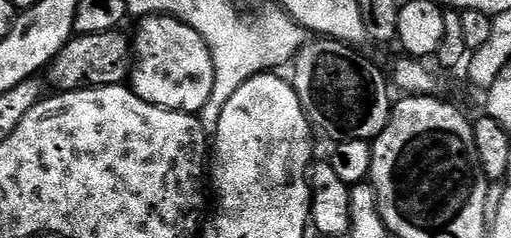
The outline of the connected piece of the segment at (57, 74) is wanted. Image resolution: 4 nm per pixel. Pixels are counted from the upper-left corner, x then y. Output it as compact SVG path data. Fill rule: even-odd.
M114 30L103 34L74 35L63 46L63 50L55 57L47 69L49 84L54 93L74 92L84 88L102 88L125 84L131 76L133 62L133 46L124 31Z

